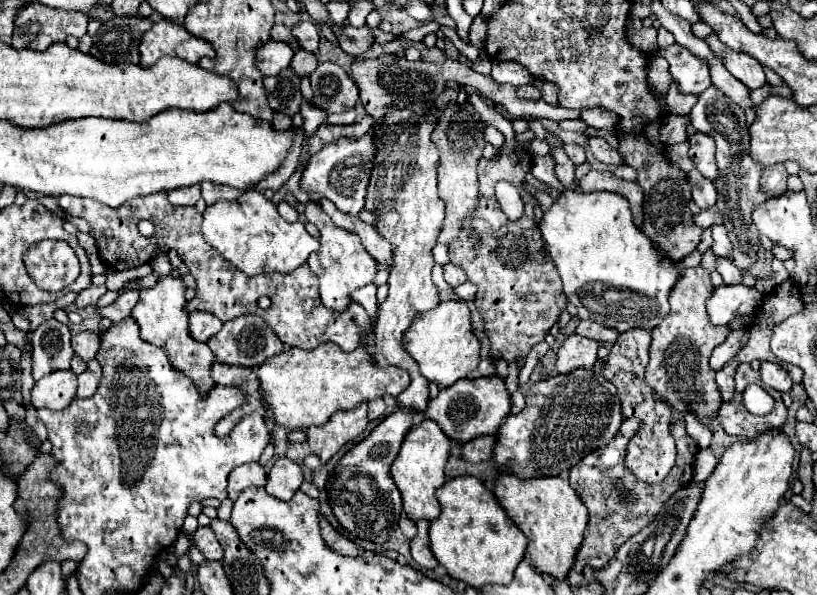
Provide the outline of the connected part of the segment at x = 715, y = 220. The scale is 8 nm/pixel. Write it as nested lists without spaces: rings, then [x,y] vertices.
[[[703,208],[699,214],[695,214],[695,224],[699,224],[701,228],[709,228],[713,224],[721,224],[723,222],[723,216],[719,212],[719,208]]]

